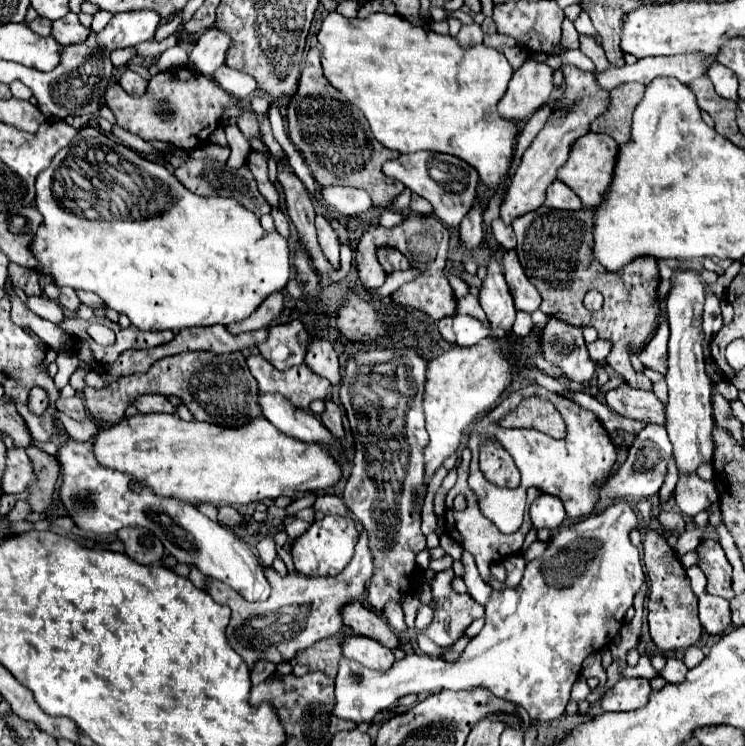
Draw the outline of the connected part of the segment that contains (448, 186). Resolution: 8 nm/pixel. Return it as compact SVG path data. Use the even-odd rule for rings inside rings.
M431 151L399 155L397 159L391 159L383 165L383 173L391 179L401 181L413 193L425 197L433 205L433 213L449 227L455 227L461 223L463 215L471 209L475 201L477 185L479 185L479 173L473 165L469 165L467 161L455 155L443 155L443 153L431 153Z

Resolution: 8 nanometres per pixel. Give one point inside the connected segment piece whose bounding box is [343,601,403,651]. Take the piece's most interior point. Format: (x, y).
(364, 621)

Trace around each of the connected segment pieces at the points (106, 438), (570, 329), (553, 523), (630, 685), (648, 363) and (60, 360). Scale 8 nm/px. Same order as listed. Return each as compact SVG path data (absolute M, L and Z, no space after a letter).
M139 413L123 417L109 429L99 429L99 433L91 437L91 445L101 467L127 473L135 479L135 491L149 487L155 495L175 497L191 505L247 505L251 501L275 499L281 495L291 497L297 491L329 489L341 477L341 469L335 465L335 459L329 457L327 449L321 445L303 445L303 441L279 433L279 429L275 429L265 417L257 417L243 429L223 429L199 421L183 421L181 417L167 413Z
M551 317L541 331L539 345L545 361L557 365L571 381L585 383L593 377L597 363L587 353L581 327Z
M543 493L539 499L533 501L529 515L535 529L555 531L565 519L565 507L563 507L563 501L559 501L559 497Z
M625 677L619 683L615 683L601 699L603 711L635 711L643 709L649 701L651 685L649 679L641 677Z
M661 317L659 321L659 327L657 327L657 333L653 335L653 339L649 341L649 345L643 347L643 351L639 353L639 359L645 367L653 369L653 371L659 371L659 373L667 373L667 357L669 357L669 349L667 349L667 343L669 343L670 329L667 325L667 319Z
M67 351L67 353L63 354L58 353L55 363L59 365L59 371L57 371L57 375L55 375L53 381L55 381L55 387L61 389L63 385L67 385L71 373L79 367L79 359L77 359L77 355L73 351Z

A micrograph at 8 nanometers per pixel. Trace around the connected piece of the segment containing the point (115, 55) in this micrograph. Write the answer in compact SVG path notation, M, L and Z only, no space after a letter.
M134 48L117 49L111 52L110 59L114 67L119 67L131 60L136 52Z

